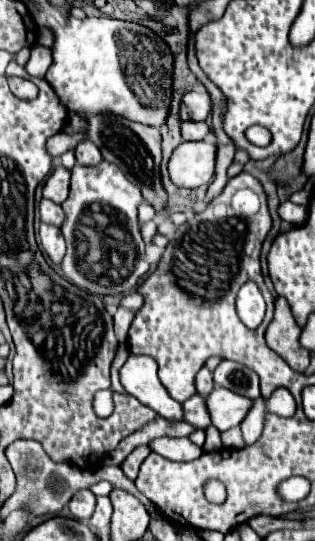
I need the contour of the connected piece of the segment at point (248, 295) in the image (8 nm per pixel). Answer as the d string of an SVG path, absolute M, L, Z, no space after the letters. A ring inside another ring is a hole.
M252 282L244 284L236 296L236 314L242 320L242 324L250 330L256 330L264 318L264 310L266 304L258 286Z

